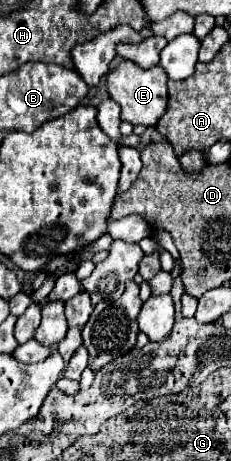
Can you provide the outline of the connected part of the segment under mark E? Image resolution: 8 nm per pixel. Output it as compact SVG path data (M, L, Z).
M123 60L107 74L107 92L121 106L121 120L131 122L133 126L155 126L161 114L167 110L167 72L161 66L143 70L135 62Z

